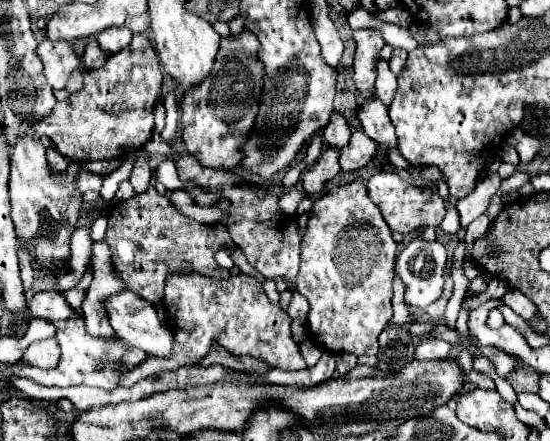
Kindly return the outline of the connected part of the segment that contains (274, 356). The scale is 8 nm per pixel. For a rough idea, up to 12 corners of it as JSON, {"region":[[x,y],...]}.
{"region":[[174,275],[172,353],[122,377],[198,365],[214,341],[270,367],[308,367],[260,281]]}

